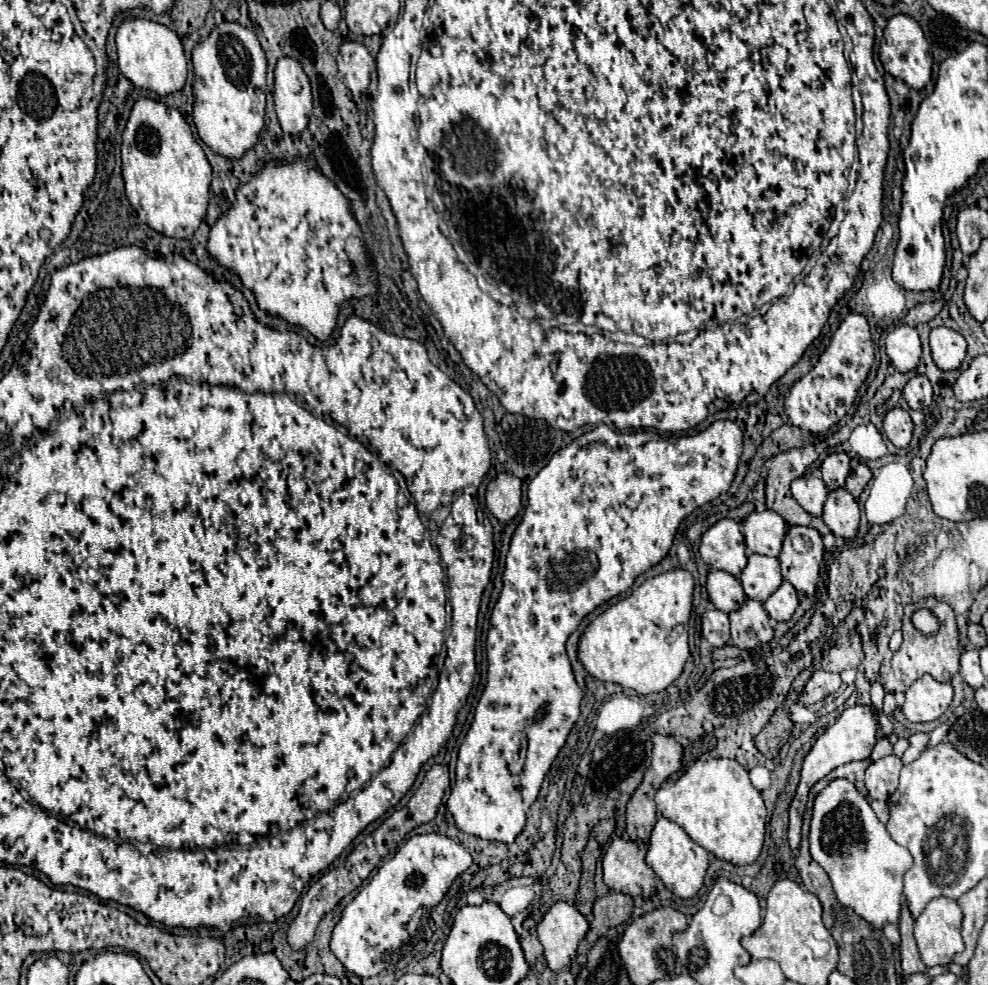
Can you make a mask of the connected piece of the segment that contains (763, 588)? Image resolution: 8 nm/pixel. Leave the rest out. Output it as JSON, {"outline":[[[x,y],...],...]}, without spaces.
{"outline":[[[750,554],[748,564],[740,574],[740,582],[748,598],[764,602],[782,582],[778,558]]]}

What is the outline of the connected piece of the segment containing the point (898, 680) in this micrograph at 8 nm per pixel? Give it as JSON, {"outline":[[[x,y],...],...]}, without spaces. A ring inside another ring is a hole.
{"outline":[[[942,602],[942,632],[938,632],[936,636],[924,636],[920,634],[912,622],[910,622],[910,614],[914,612],[914,604],[906,606],[904,612],[904,624],[902,624],[902,634],[904,634],[904,642],[900,646],[900,650],[894,654],[890,666],[882,666],[878,672],[878,682],[884,686],[886,692],[904,692],[914,680],[918,680],[924,674],[930,674],[934,680],[938,682],[950,682],[950,678],[960,670],[958,658],[962,652],[962,646],[958,642],[958,624],[956,624],[956,614],[950,608],[950,604]]]}

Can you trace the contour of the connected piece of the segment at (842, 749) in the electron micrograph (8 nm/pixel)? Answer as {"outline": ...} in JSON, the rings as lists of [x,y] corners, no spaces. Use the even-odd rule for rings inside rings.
{"outline":[[[852,706],[846,708],[832,726],[828,726],[814,742],[814,746],[810,748],[810,752],[804,758],[802,764],[802,772],[800,772],[800,782],[798,782],[798,790],[794,794],[794,800],[790,804],[788,816],[790,816],[790,824],[788,824],[788,842],[790,848],[796,850],[800,844],[800,826],[802,826],[802,814],[804,814],[804,806],[806,806],[806,798],[808,798],[808,790],[822,780],[826,774],[830,774],[834,768],[848,764],[852,760],[866,760],[872,754],[872,748],[876,744],[876,722],[872,718],[872,712],[868,706]]]}

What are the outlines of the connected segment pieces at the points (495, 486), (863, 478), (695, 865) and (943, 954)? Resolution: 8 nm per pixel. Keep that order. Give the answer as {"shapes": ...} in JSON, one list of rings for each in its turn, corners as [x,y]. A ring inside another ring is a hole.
{"shapes":[[[[514,474],[496,476],[486,490],[486,502],[490,512],[502,522],[508,524],[522,508],[522,482]]],[[[852,460],[852,468],[850,468],[850,474],[848,474],[848,480],[846,480],[848,492],[852,492],[852,496],[858,500],[860,492],[864,490],[864,486],[868,484],[870,478],[872,478],[872,470],[864,462]]],[[[660,816],[650,842],[648,842],[648,852],[646,852],[646,864],[656,872],[656,876],[664,882],[664,886],[680,898],[692,898],[704,880],[704,874],[708,870],[708,852],[696,844],[682,826],[678,826],[676,822]]],[[[938,896],[928,902],[914,926],[914,936],[926,966],[948,964],[956,952],[964,950],[960,924],[962,912],[952,898]]]]}

